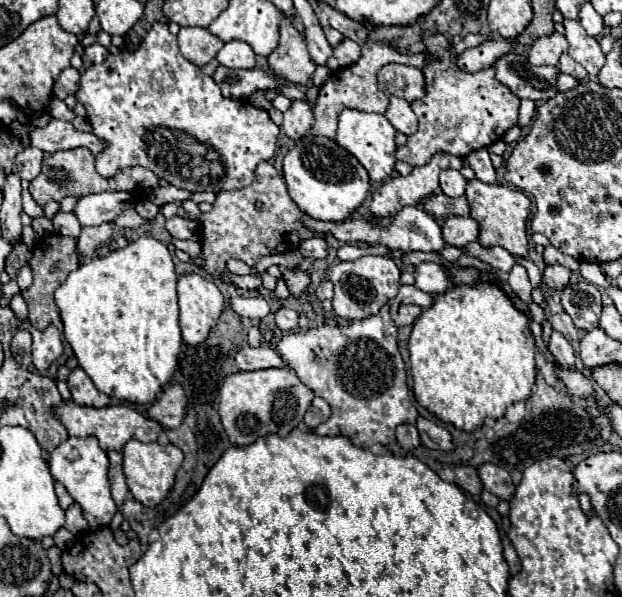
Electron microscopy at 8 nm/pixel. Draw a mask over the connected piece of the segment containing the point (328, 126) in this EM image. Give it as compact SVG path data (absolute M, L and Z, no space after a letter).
M369 41L361 47L361 59L355 65L349 65L345 69L335 71L329 81L319 89L319 97L315 103L315 125L311 127L311 135L321 135L321 137L335 137L337 131L337 117L343 109L357 109L357 111L367 111L367 113L385 113L389 105L389 97L385 97L383 91L377 87L377 71L387 65L387 63L405 63L413 67L423 67L427 65L427 53L417 53L417 55L401 55L395 49L391 49L387 43L381 41Z

